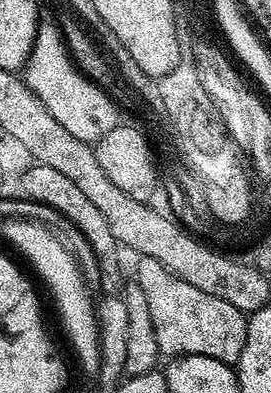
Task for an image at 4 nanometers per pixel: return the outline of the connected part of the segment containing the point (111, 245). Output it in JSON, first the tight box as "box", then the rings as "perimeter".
{"box":[21,163,123,296],"perimeter":[[[42,163],[29,165],[25,176],[21,179],[21,187],[25,190],[27,198],[34,199],[34,204],[49,206],[65,217],[75,229],[79,229],[79,232],[90,243],[91,249],[94,250],[95,257],[98,259],[101,290],[107,296],[118,294],[123,287],[120,255],[122,252],[119,250],[119,244],[115,241],[115,233],[111,233],[107,220],[103,218],[103,213],[99,213],[99,208],[64,173],[58,173],[56,169],[51,169],[51,165],[43,165]]]}

